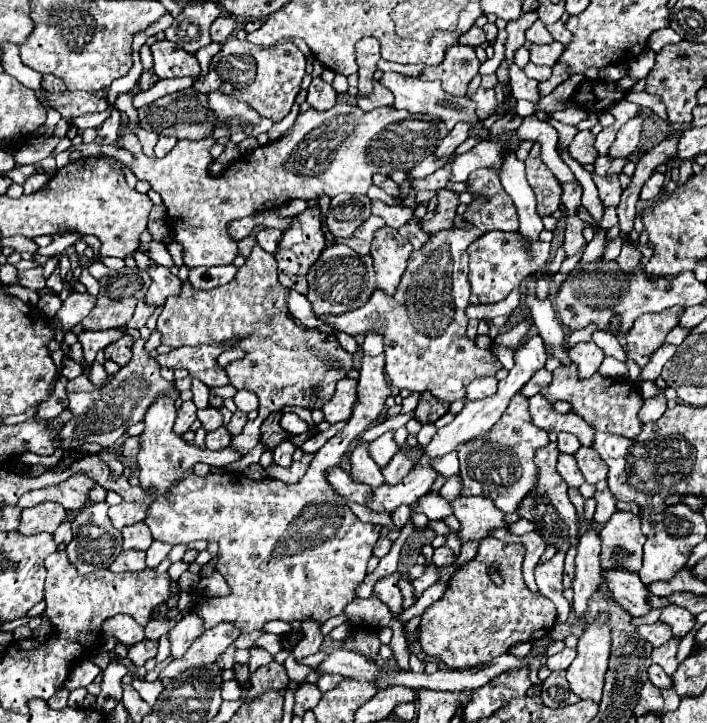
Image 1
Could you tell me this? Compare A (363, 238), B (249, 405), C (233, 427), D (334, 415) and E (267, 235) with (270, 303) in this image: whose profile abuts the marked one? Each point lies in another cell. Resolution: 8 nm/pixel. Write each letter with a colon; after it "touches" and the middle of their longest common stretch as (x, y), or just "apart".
A: apart
B: touches (254, 393)
C: touches (242, 430)
D: touches (334, 391)
E: touches (265, 249)

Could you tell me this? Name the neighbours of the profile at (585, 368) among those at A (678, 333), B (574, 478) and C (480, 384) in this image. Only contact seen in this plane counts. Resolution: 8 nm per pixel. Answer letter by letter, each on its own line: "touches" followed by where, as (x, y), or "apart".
A: apart
B: apart
C: apart

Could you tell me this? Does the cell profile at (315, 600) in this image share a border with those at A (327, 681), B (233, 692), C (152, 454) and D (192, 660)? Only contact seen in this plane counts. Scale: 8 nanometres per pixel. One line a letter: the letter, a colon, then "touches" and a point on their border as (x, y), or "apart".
A: apart
B: apart
C: touches (174, 484)
D: touches (226, 623)

